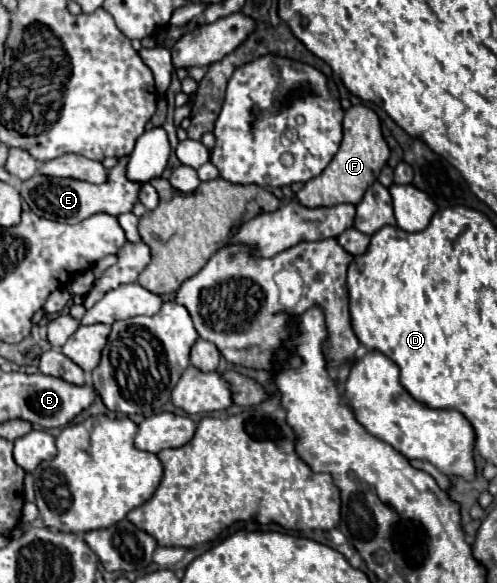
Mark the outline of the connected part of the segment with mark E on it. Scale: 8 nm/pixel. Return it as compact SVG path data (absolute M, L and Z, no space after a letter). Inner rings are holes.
M128 156L118 158L116 166L108 170L108 178L102 184L90 184L90 182L74 180L74 178L50 178L50 176L36 174L20 184L20 194L28 202L32 212L44 218L66 222L66 224L78 224L98 212L120 216L134 208L134 204L138 202L138 192L142 188L142 182L128 180L126 164L128 164Z

